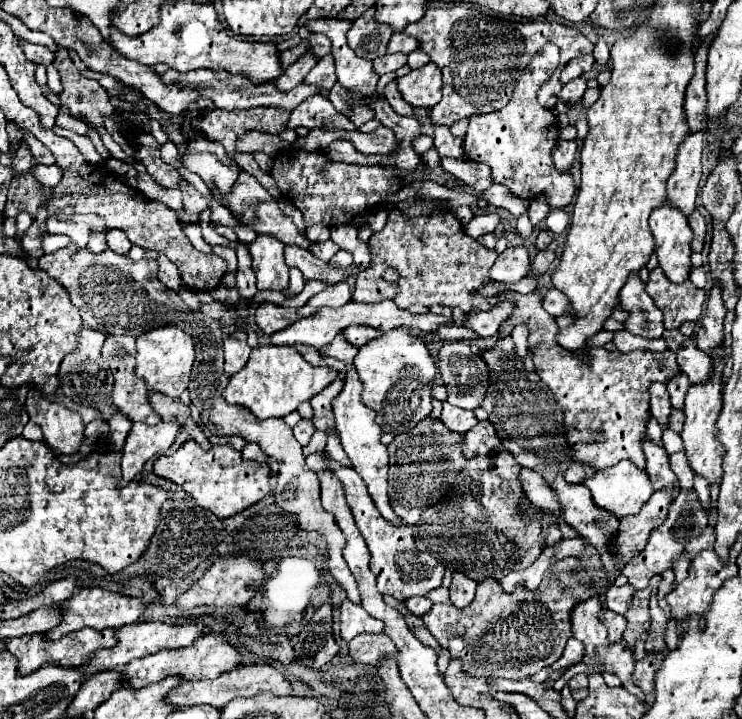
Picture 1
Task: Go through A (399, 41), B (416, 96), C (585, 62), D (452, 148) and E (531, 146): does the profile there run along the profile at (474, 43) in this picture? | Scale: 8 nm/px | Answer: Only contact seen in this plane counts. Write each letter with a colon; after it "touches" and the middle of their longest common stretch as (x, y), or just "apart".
A: touches (413, 37)
B: touches (442, 83)
C: touches (576, 57)
D: touches (442, 125)
E: touches (505, 104)

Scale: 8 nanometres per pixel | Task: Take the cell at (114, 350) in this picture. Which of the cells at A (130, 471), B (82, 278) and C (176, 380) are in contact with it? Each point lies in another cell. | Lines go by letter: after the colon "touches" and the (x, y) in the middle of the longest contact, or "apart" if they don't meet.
A: touches (147, 423)
B: touches (123, 334)
C: touches (134, 367)

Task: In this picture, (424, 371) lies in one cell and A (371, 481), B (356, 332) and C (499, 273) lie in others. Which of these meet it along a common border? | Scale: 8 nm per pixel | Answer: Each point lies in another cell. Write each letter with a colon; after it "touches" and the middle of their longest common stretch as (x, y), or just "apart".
A: touches (361, 393)
B: touches (373, 339)
C: apart

